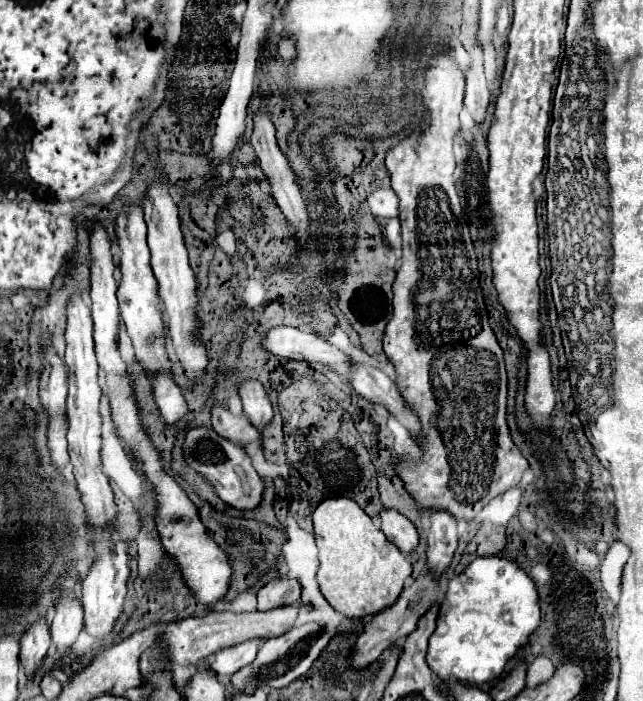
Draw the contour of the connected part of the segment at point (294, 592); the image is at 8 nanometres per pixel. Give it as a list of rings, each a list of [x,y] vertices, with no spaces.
[[[270,580],[258,590],[258,610],[266,612],[280,606],[292,606],[300,602],[300,584],[296,580]]]

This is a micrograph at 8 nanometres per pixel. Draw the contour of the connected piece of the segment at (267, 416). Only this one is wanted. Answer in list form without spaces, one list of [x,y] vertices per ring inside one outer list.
[[[246,380],[240,386],[240,398],[244,404],[244,414],[256,428],[268,426],[272,422],[272,404],[258,380]]]

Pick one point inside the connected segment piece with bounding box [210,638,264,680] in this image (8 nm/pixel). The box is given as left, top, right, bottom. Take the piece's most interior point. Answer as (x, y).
(224, 663)

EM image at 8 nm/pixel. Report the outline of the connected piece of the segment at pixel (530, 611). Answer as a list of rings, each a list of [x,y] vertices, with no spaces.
[[[484,556],[484,558],[476,558],[470,562],[470,566],[462,572],[462,574],[456,574],[450,582],[448,582],[448,596],[446,600],[442,602],[440,606],[440,614],[438,614],[438,620],[436,620],[436,630],[432,634],[432,640],[430,640],[430,648],[428,648],[428,666],[432,668],[432,672],[442,680],[442,682],[448,682],[450,678],[458,680],[458,682],[468,682],[468,684],[482,684],[482,682],[488,682],[488,680],[494,680],[498,678],[506,664],[528,644],[530,636],[538,630],[540,626],[540,598],[538,598],[538,590],[536,590],[536,584],[534,580],[516,564],[516,562],[510,562],[506,558],[500,558],[500,556]]]

